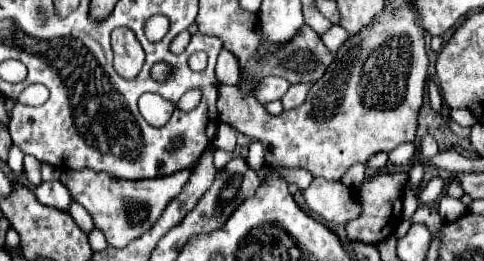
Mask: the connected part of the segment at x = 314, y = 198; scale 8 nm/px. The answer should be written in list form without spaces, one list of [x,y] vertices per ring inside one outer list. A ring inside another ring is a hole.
[[[313,178],[309,188],[303,190],[303,198],[307,208],[325,224],[347,224],[361,214],[361,202],[355,190],[349,190],[341,182]]]

